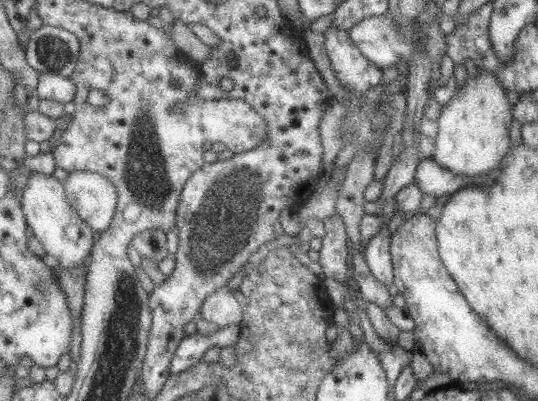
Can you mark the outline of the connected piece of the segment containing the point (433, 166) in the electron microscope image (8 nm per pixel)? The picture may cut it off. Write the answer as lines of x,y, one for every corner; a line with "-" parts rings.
433,158
423,159
420,168
415,174
414,184
422,190
423,195
451,195
462,188
472,185
492,185
500,175
497,169
489,175
482,176
462,176
460,174
451,173
441,167

